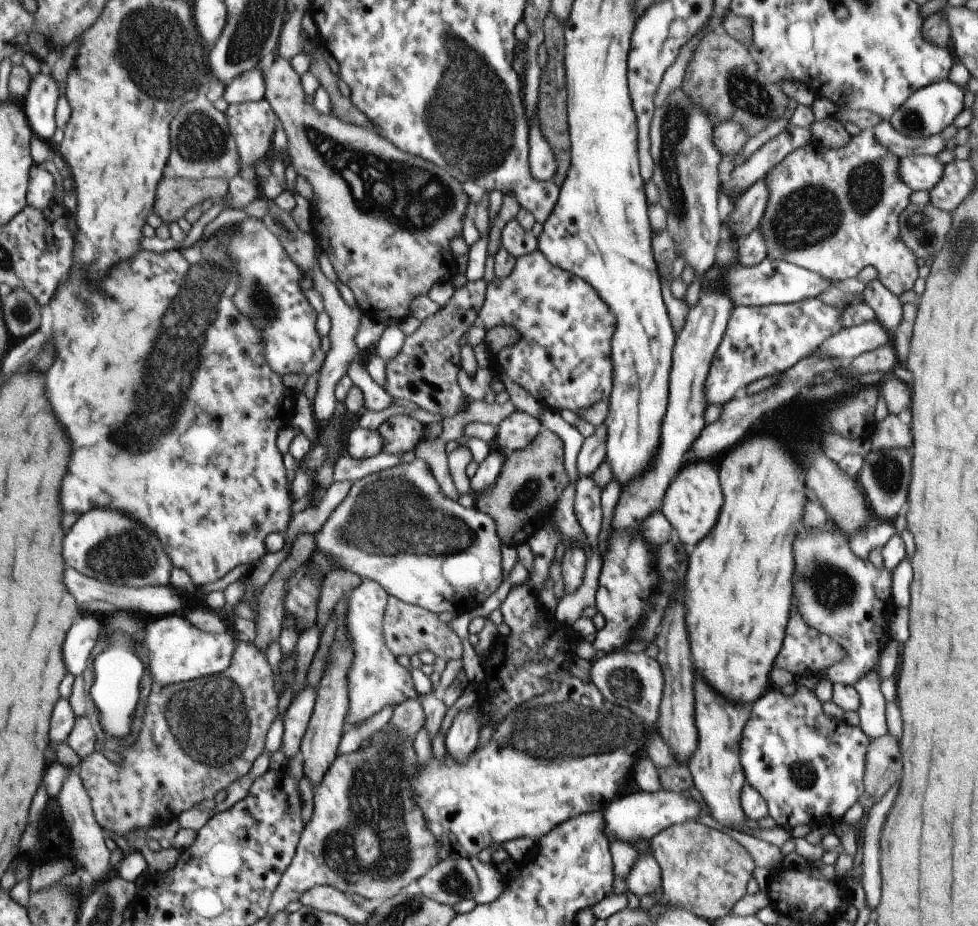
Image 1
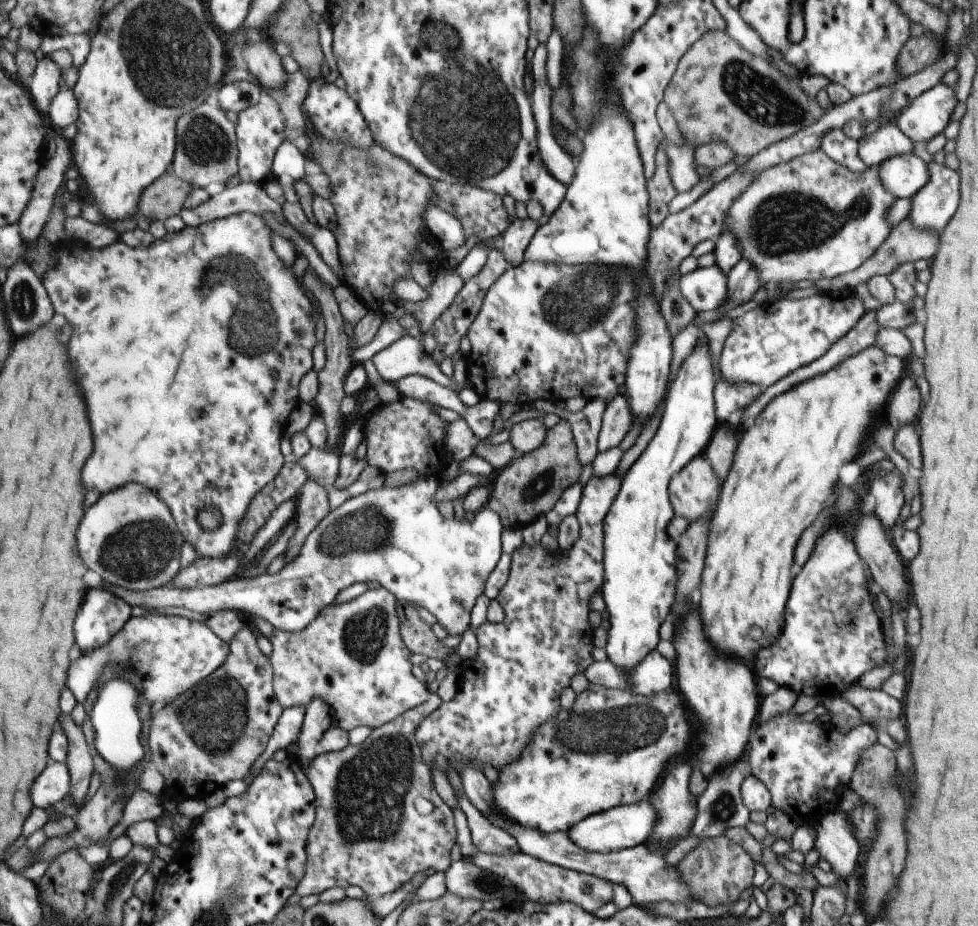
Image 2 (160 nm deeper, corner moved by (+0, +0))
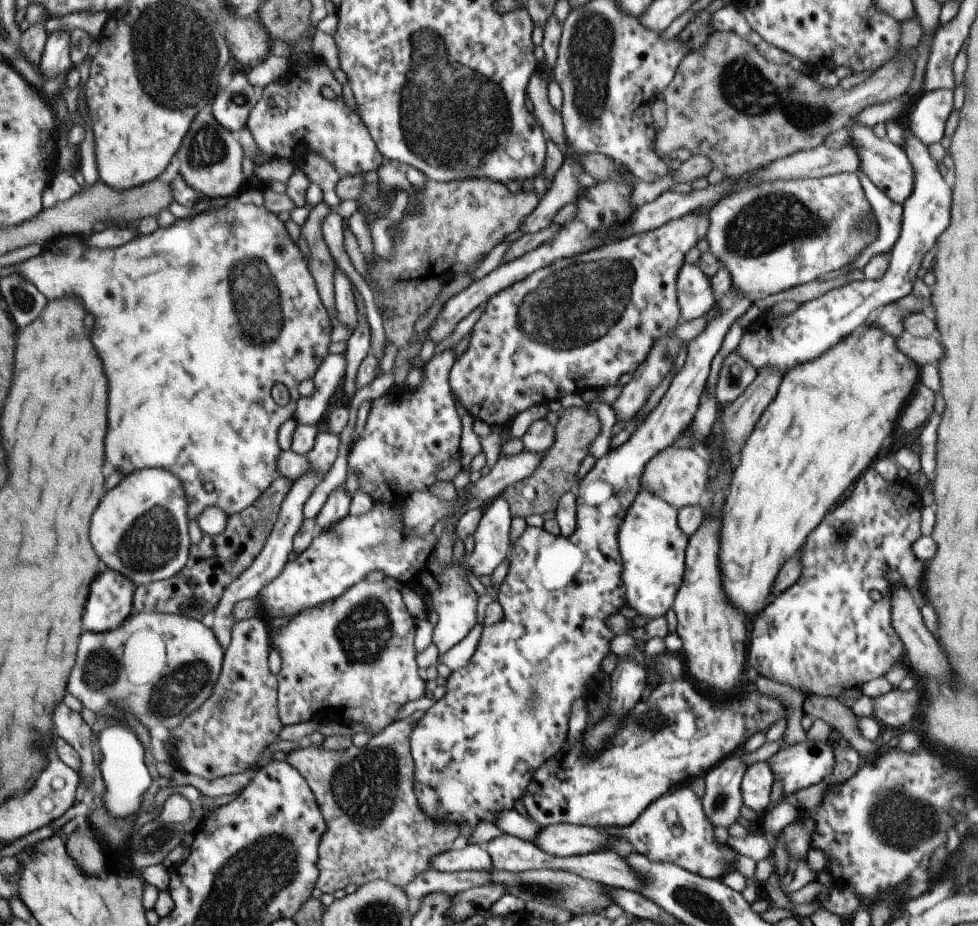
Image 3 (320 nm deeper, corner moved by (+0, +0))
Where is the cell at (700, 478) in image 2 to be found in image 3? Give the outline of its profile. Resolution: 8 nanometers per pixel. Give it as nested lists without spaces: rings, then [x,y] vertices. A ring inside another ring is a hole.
[[[667,446],[645,464],[640,478],[640,486],[661,498],[666,504],[681,509],[701,505],[709,478],[709,464],[705,463],[690,448]]]

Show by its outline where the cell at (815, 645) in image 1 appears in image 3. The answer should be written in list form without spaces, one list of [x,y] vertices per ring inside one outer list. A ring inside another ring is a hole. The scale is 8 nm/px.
[[[867,468],[853,484],[849,496],[827,512],[821,524],[807,536],[807,544],[799,556],[801,574],[795,584],[775,596],[755,618],[747,664],[773,682],[801,690],[804,696],[837,697],[843,690],[883,677],[903,652],[903,644],[891,628],[889,584],[903,584],[911,592],[919,590],[921,582],[923,562],[911,552],[911,544],[919,536],[920,504],[914,482],[899,479],[891,484],[873,468]]]

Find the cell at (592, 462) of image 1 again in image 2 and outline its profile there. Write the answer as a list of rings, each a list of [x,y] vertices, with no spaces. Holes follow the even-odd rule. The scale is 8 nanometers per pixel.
[[[617,393],[602,412],[600,429],[597,435],[598,453],[617,447],[632,425],[630,404],[622,393]]]

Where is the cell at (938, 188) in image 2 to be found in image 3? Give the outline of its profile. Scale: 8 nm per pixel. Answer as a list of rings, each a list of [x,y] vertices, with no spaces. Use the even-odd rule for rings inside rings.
[[[901,119],[898,123],[905,138],[902,150],[907,154],[913,168],[913,184],[909,197],[901,205],[900,234],[893,247],[887,252],[887,271],[877,280],[851,281],[819,298],[803,302],[799,304],[797,310],[787,315],[770,318],[766,311],[762,312],[760,317],[755,318],[751,325],[742,330],[739,344],[735,348],[735,352],[743,360],[747,360],[755,372],[763,366],[773,366],[783,370],[785,374],[793,366],[799,366],[805,360],[813,360],[825,348],[833,348],[840,339],[843,340],[849,335],[856,337],[859,332],[863,332],[864,326],[877,308],[910,294],[911,282],[915,280],[915,274],[919,270],[925,252],[935,244],[937,236],[949,224],[951,188],[943,182],[945,178],[939,173],[937,163],[931,160],[926,147],[909,132],[905,119]]]

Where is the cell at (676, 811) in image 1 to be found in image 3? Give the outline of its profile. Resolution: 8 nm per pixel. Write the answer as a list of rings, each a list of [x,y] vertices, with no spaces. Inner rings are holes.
[[[555,824],[541,828],[539,834],[533,838],[532,844],[535,844],[541,852],[558,858],[587,855],[599,853],[601,850],[599,846],[607,844],[607,834],[591,826]]]

